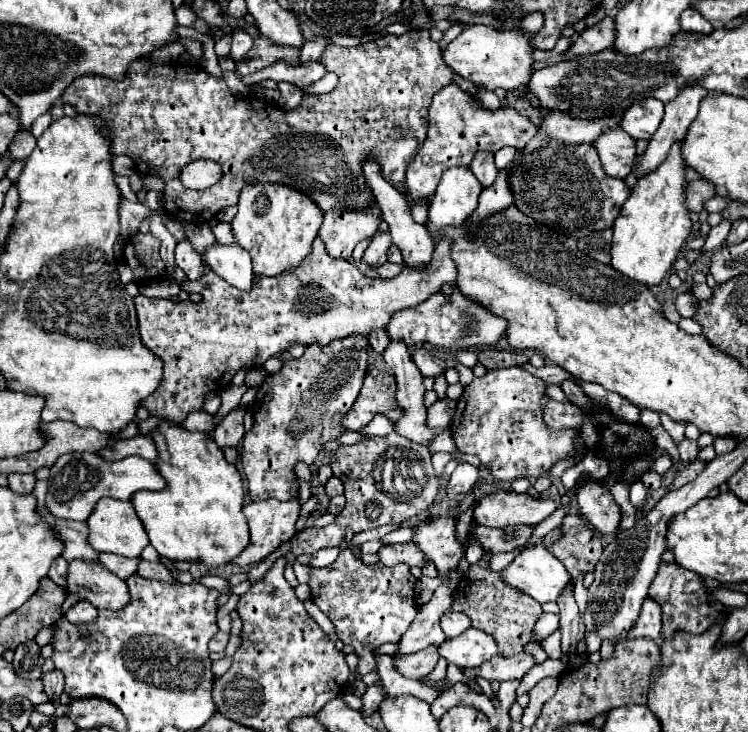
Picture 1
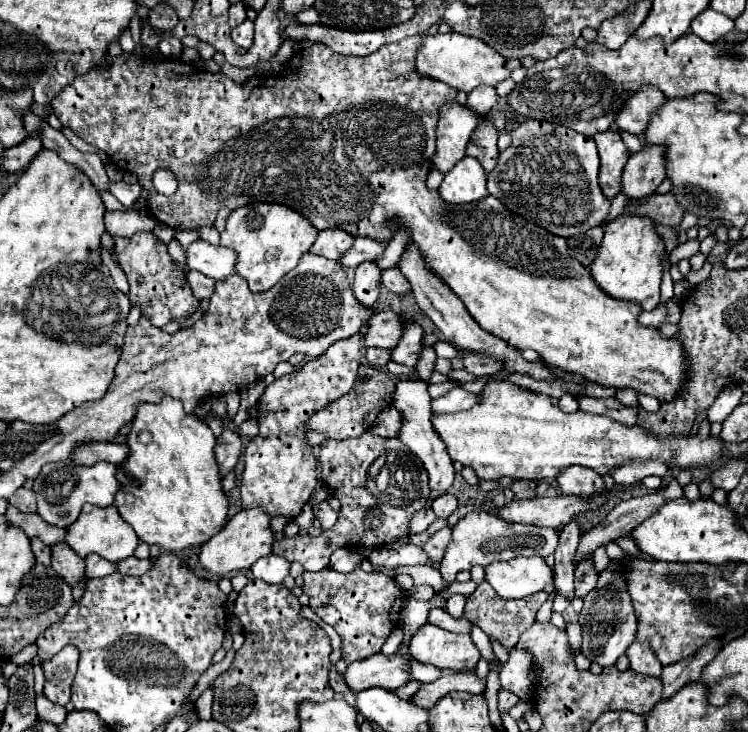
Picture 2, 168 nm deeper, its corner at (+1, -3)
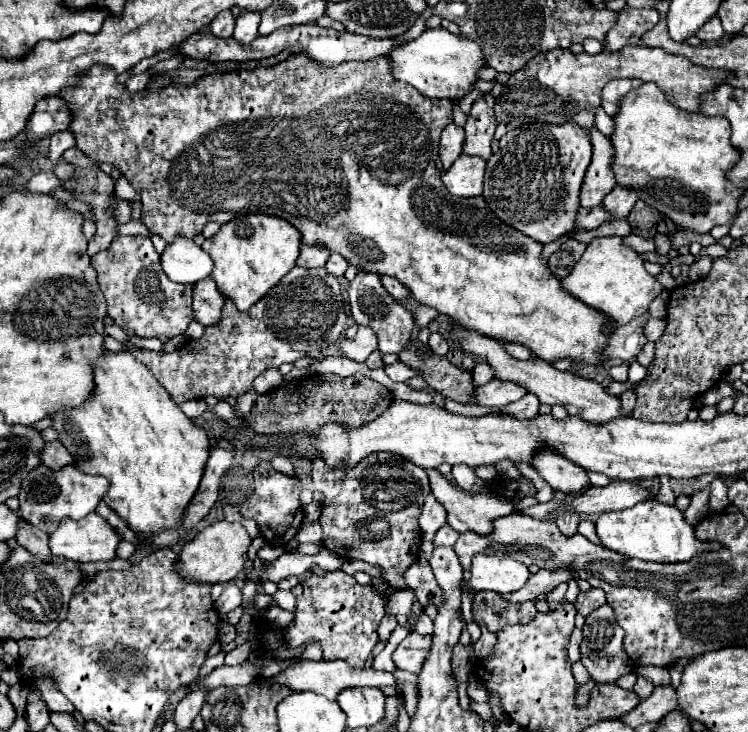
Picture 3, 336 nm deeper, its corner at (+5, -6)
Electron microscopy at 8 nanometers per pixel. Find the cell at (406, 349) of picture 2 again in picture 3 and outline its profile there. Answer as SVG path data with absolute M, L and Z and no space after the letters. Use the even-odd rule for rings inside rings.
M358 272L356 278L348 286L348 300L350 300L350 310L356 324L372 326L374 332L378 334L378 344L380 344L378 350L382 354L400 356L400 352L410 342L412 330L414 330L414 316L402 304L398 304L392 296L388 296L384 286L380 284L380 276L374 272Z

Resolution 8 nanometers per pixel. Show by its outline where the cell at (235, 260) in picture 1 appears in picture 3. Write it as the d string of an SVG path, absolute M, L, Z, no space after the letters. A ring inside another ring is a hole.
M176 238L162 254L162 268L174 282L196 284L212 274L214 262L194 240Z

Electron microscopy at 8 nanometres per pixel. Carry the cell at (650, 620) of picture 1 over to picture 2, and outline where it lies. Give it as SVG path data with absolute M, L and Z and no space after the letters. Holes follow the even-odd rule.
M634 641L628 651L626 657L630 661L630 669L638 675L650 675L650 677L660 677L662 673L662 665L656 659L656 655L652 653L652 649L648 647L646 641Z

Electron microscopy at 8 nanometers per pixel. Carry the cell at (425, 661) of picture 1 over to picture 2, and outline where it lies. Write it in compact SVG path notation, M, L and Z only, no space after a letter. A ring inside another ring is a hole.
M376 653L364 661L354 661L342 673L350 691L360 693L362 689L382 687L394 691L408 683L410 675L410 661L402 659L400 655L382 655Z

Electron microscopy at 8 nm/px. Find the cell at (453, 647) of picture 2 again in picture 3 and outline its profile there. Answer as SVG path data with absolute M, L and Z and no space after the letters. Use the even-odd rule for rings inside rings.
M410 632L400 642L400 646L396 648L392 658L394 658L394 662L400 670L420 674L430 650L432 650L432 636L430 634L424 636L424 634L418 634L418 632Z

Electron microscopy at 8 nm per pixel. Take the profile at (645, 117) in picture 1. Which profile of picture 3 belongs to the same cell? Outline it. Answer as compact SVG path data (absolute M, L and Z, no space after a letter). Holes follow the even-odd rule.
M612 80L606 84L602 90L602 108L610 114L616 116L620 108L620 100L634 88L638 88L642 82L640 80Z

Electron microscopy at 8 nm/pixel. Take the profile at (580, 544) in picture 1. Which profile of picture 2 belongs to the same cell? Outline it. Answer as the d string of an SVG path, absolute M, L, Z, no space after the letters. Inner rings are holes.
M592 559L590 561L582 561L576 567L576 579L574 579L574 595L584 599L594 587L596 587L596 571L592 567Z

